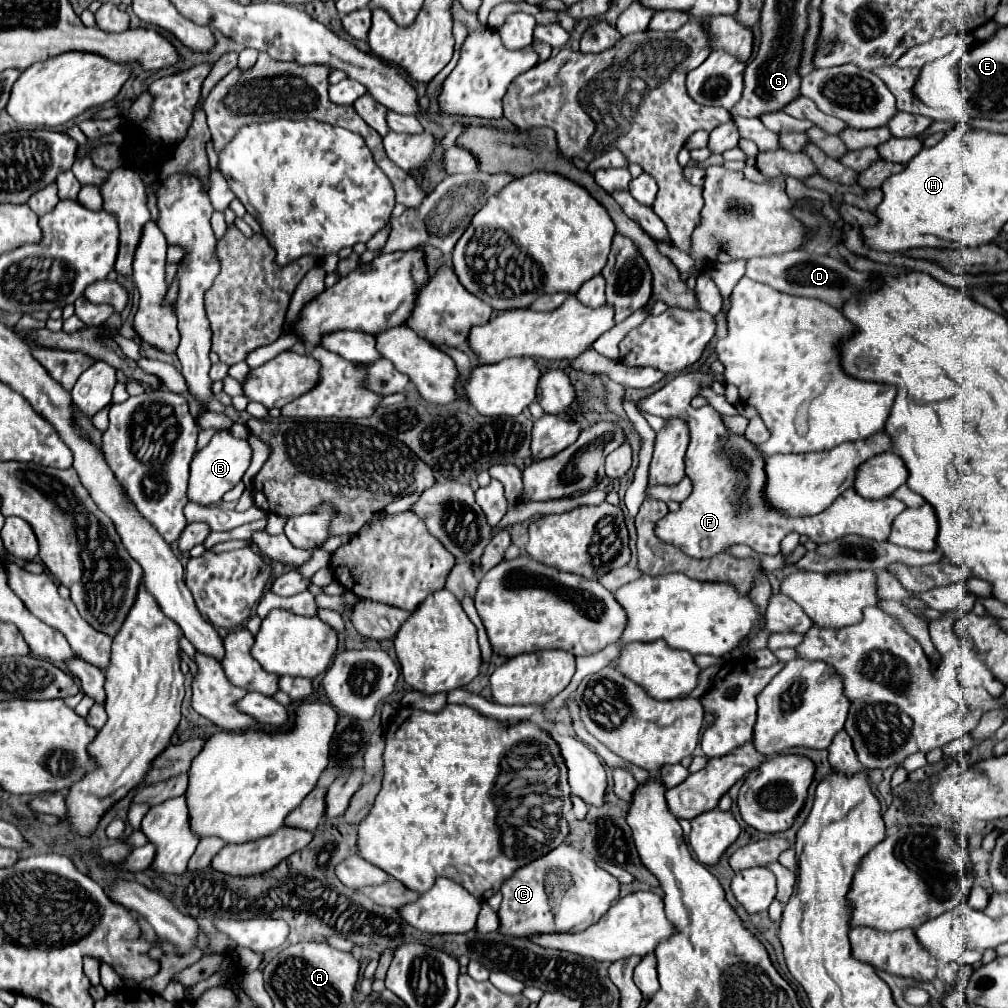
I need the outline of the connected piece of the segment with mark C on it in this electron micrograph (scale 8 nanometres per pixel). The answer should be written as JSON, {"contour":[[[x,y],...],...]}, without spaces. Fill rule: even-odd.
{"contour":[[[559,845],[545,857],[531,861],[529,865],[519,867],[505,883],[501,885],[503,901],[499,907],[499,933],[509,937],[533,937],[541,933],[575,933],[593,925],[601,915],[611,907],[619,897],[619,881],[595,865],[583,851],[573,849],[571,845]]]}

